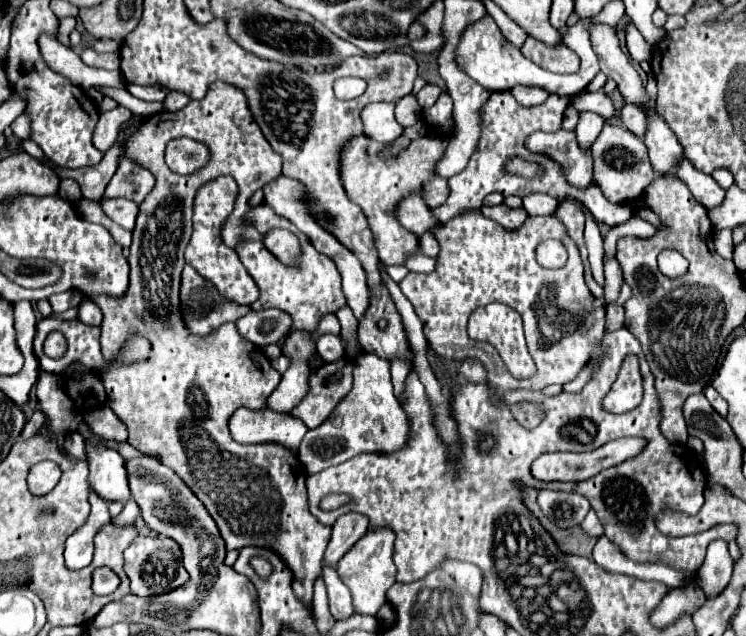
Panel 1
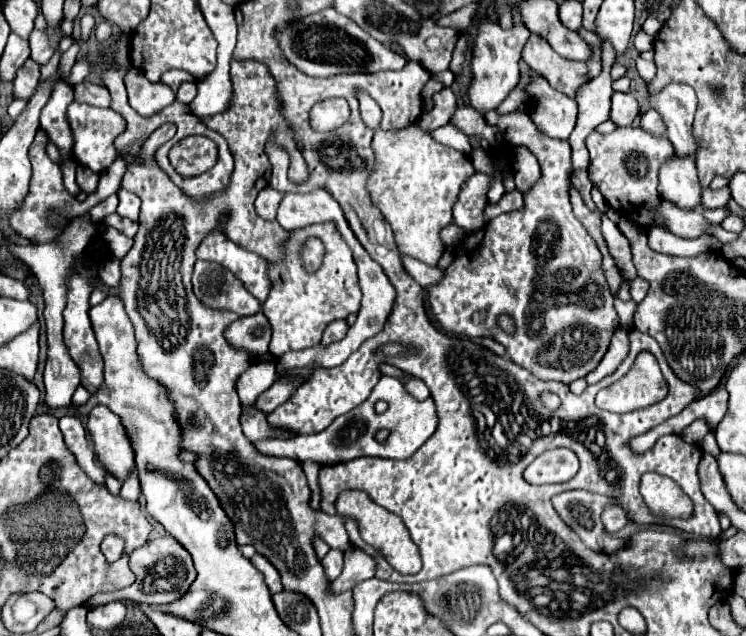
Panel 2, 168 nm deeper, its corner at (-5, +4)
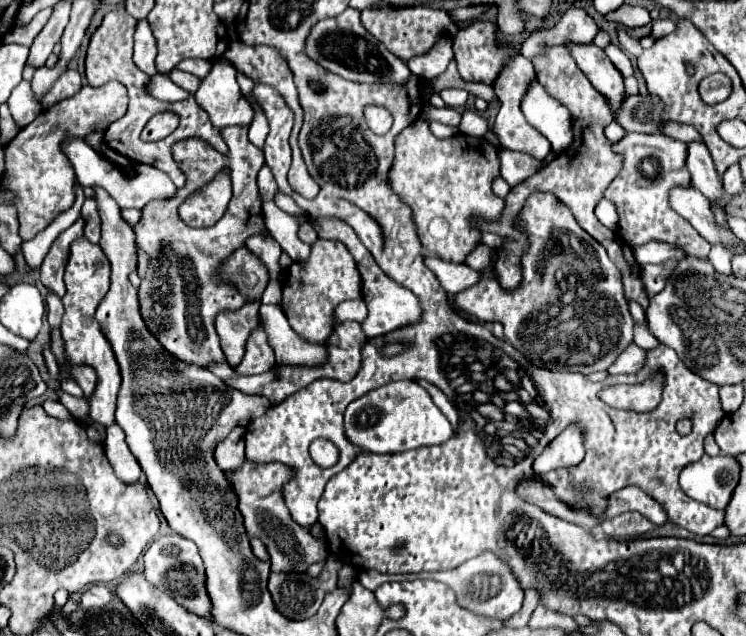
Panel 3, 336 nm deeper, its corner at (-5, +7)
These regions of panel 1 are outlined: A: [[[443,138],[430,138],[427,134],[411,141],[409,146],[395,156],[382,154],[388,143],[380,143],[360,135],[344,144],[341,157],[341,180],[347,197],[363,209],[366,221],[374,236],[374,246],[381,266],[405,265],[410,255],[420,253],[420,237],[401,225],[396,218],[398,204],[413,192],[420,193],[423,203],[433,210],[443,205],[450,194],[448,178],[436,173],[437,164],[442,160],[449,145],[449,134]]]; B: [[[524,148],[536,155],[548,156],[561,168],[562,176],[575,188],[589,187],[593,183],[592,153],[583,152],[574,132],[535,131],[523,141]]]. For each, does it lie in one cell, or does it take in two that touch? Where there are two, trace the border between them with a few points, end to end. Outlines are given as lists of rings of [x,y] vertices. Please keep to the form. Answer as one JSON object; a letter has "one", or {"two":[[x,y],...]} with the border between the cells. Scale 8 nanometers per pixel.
{"A":"one","B":"one"}

